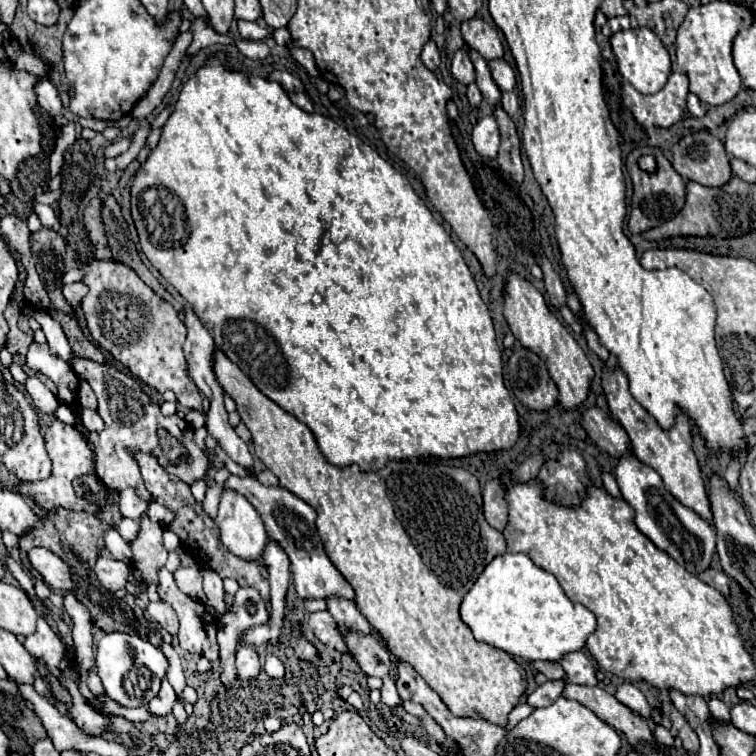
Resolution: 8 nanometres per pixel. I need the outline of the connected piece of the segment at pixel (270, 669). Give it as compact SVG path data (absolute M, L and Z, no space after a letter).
M275 655L267 657L264 669L267 675L274 679L283 678L285 675L285 667L281 660Z

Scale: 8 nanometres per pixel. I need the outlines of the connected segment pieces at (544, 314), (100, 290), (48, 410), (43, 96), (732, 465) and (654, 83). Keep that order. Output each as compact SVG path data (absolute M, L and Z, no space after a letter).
M511 274L507 288L505 288L505 306L503 314L509 322L509 328L513 336L531 352L535 352L547 366L549 376L559 388L559 402L565 410L581 408L583 402L589 396L591 380L595 376L585 352L581 346L573 340L573 336L565 330L565 326L551 314L551 310L545 304L545 298L539 290L535 290L529 282L519 278L517 274Z
M93 256L81 266L81 270L83 282L89 286L87 296L81 300L81 310L85 314L91 338L107 350L115 362L129 368L129 372L145 384L161 394L165 390L173 390L183 408L199 410L201 392L187 372L187 362L183 356L185 324L179 318L179 312L169 302L159 298L129 266L121 262L97 260Z
M29 376L27 378L27 384L25 384L25 390L29 392L33 404L37 406L39 412L45 412L45 414L53 414L59 406L57 398L45 388L45 384L37 378L37 376Z
M47 78L39 80L33 90L35 90L37 102L43 110L47 110L51 116L57 116L61 112L61 98L59 98L57 88L51 84L51 80L47 80Z
M737 456L732 457L730 460L727 470L724 473L724 478L727 481L729 487L733 490L738 486L738 479L741 470L741 463Z
M637 28L637 30L615 32L611 36L611 46L613 46L613 54L617 56L621 76L629 80L635 86L635 90L639 90L641 94L657 94L661 86L665 86L671 72L671 60L667 48L657 38L657 34L653 34L653 30Z

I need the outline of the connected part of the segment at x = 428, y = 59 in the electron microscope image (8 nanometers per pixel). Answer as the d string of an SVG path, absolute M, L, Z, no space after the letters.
M429 40L429 42L423 46L421 60L423 60L423 64L425 64L429 70L435 70L435 68L439 66L439 50L437 50L437 46L435 46L433 40Z

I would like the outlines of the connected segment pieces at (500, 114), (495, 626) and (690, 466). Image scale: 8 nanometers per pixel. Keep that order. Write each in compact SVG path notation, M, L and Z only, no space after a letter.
M501 106L495 108L493 112L497 124L499 124L499 134L501 134L501 146L497 154L497 162L503 172L507 172L515 182L523 182L523 162L521 162L521 140L517 136L513 120L505 114Z
M523 552L499 554L485 566L461 602L461 618L477 640L529 662L561 660L565 654L581 650L597 626L595 614L581 604L573 604L557 578L535 566Z
M615 368L613 372L603 372L603 390L609 402L609 410L611 414L621 422L621 426L625 428L625 432L631 438L631 446L633 446L633 454L637 460L641 460L643 464L651 466L661 478L665 488L687 508L691 508L697 516L705 518L709 524L713 524L713 512L709 506L709 496L705 490L705 482L701 476L701 468L697 464L697 458L691 450L691 422L685 414L677 416L677 422L671 430L663 430L643 408L641 404L631 396L629 392L629 382L627 376L621 372L621 368Z

